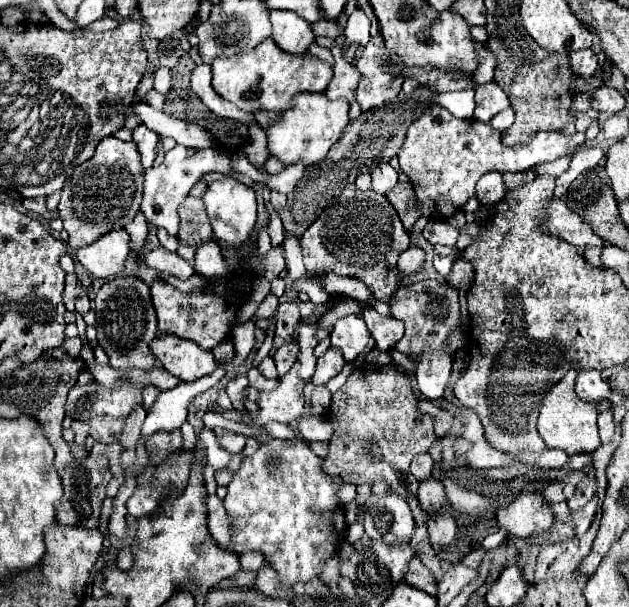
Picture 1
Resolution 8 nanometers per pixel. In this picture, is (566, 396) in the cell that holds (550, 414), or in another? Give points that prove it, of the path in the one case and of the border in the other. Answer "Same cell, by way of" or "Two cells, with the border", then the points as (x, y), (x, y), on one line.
Same cell, by way of (559, 406)

